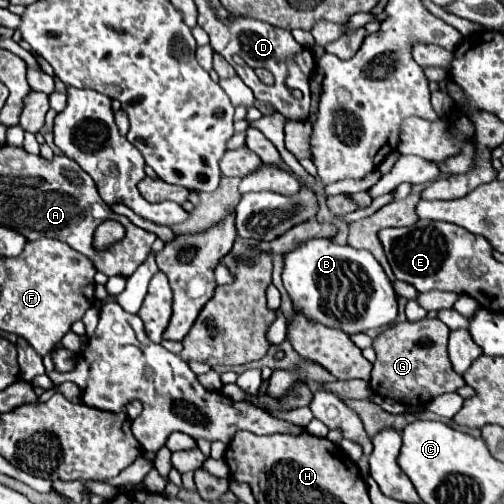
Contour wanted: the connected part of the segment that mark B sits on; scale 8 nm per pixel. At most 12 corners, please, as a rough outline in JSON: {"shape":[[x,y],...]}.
{"shape":[[311,238],[283,254],[295,310],[347,334],[397,318],[373,254]]}

